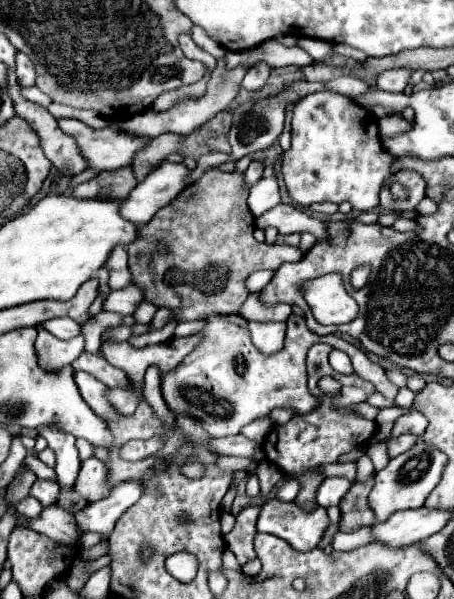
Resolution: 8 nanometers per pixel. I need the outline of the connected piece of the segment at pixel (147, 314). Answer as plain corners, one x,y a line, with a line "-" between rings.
141,301
141,303
137,305
137,309
133,311
133,317
135,317
137,323
147,325
147,323
153,319
153,313
155,313
155,311
157,311
155,305
151,305
151,303
147,303
147,301

